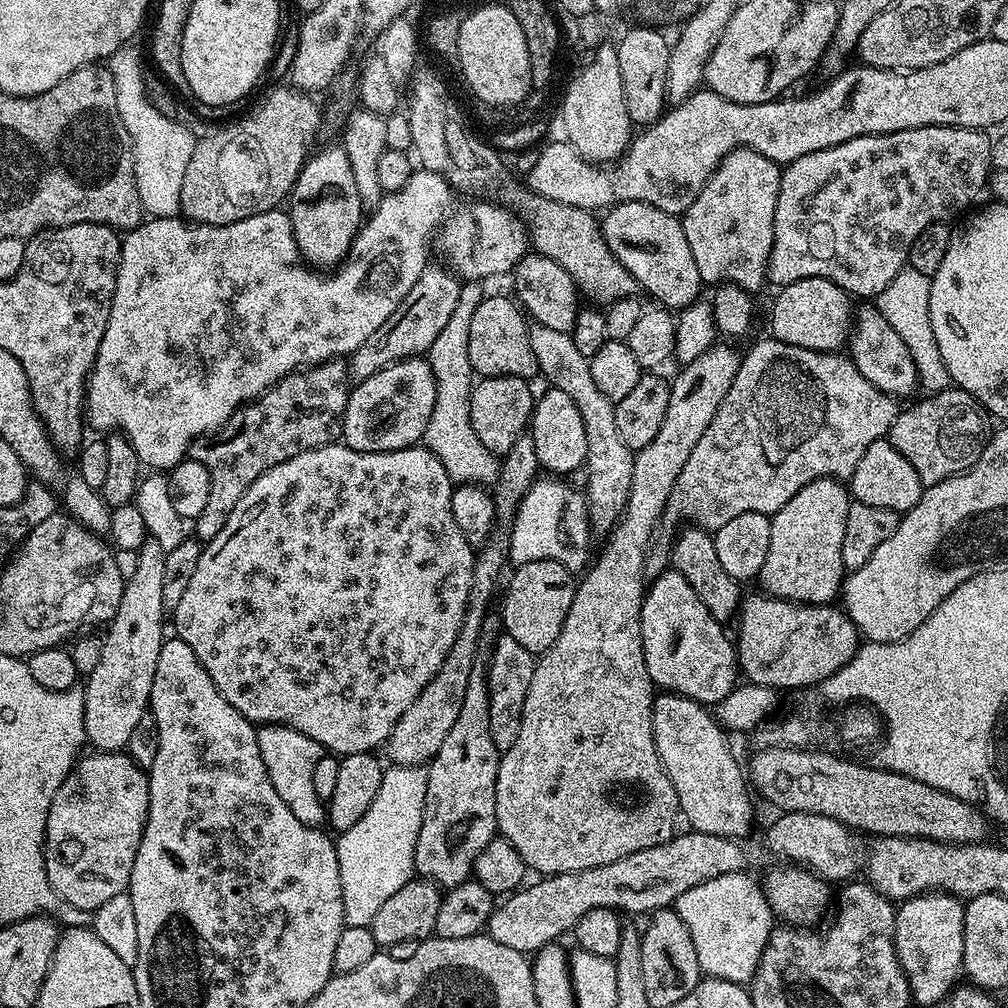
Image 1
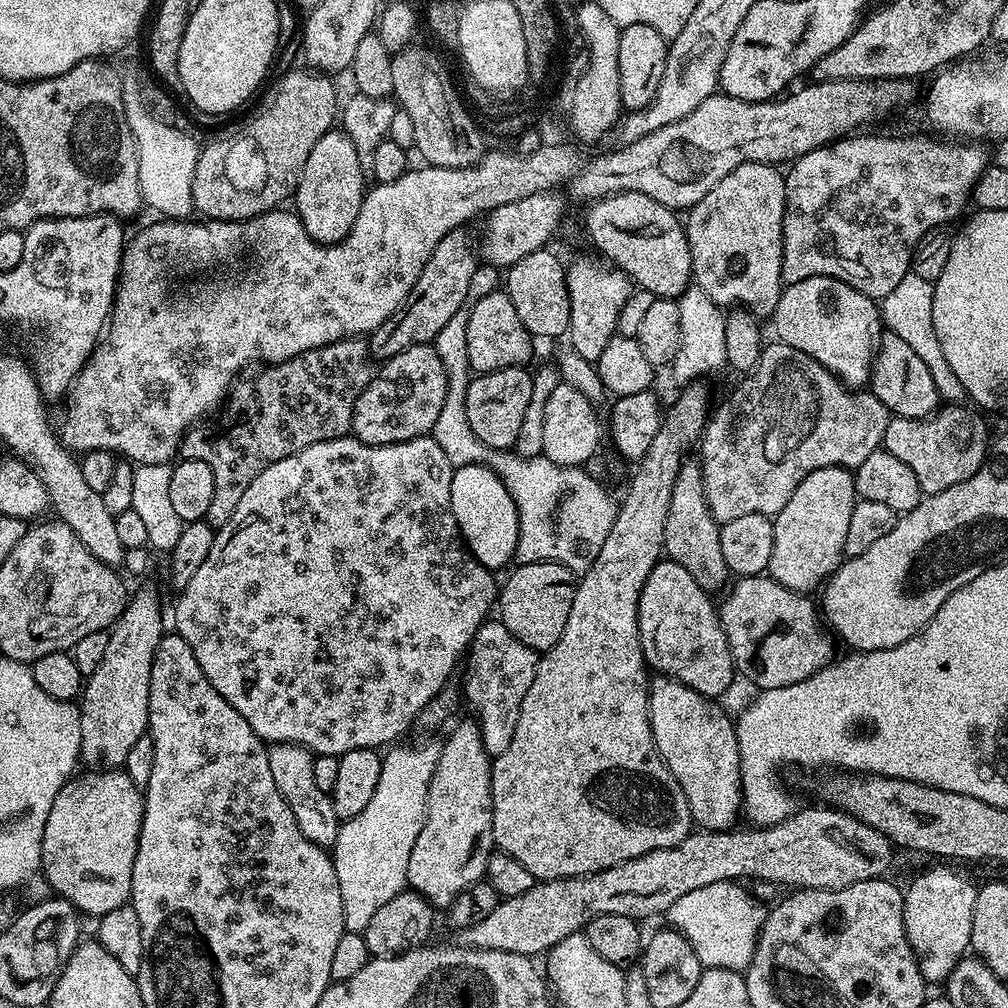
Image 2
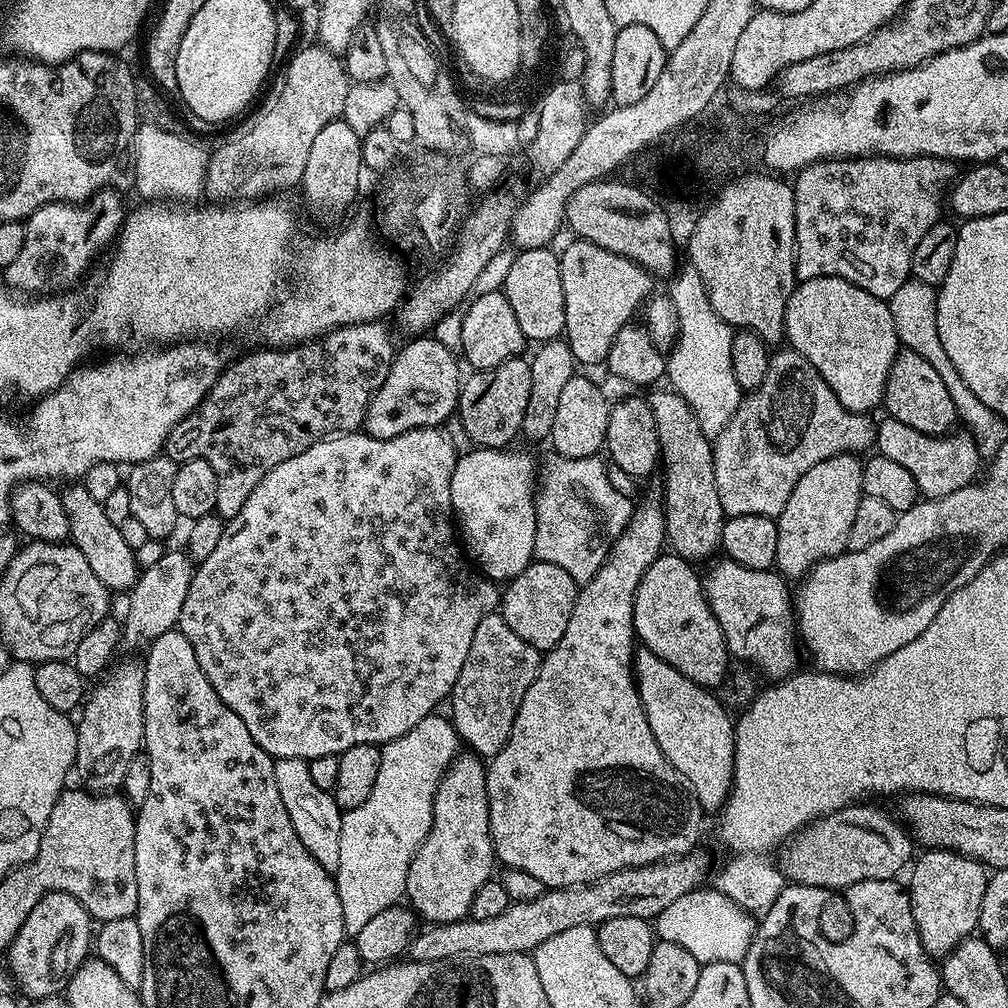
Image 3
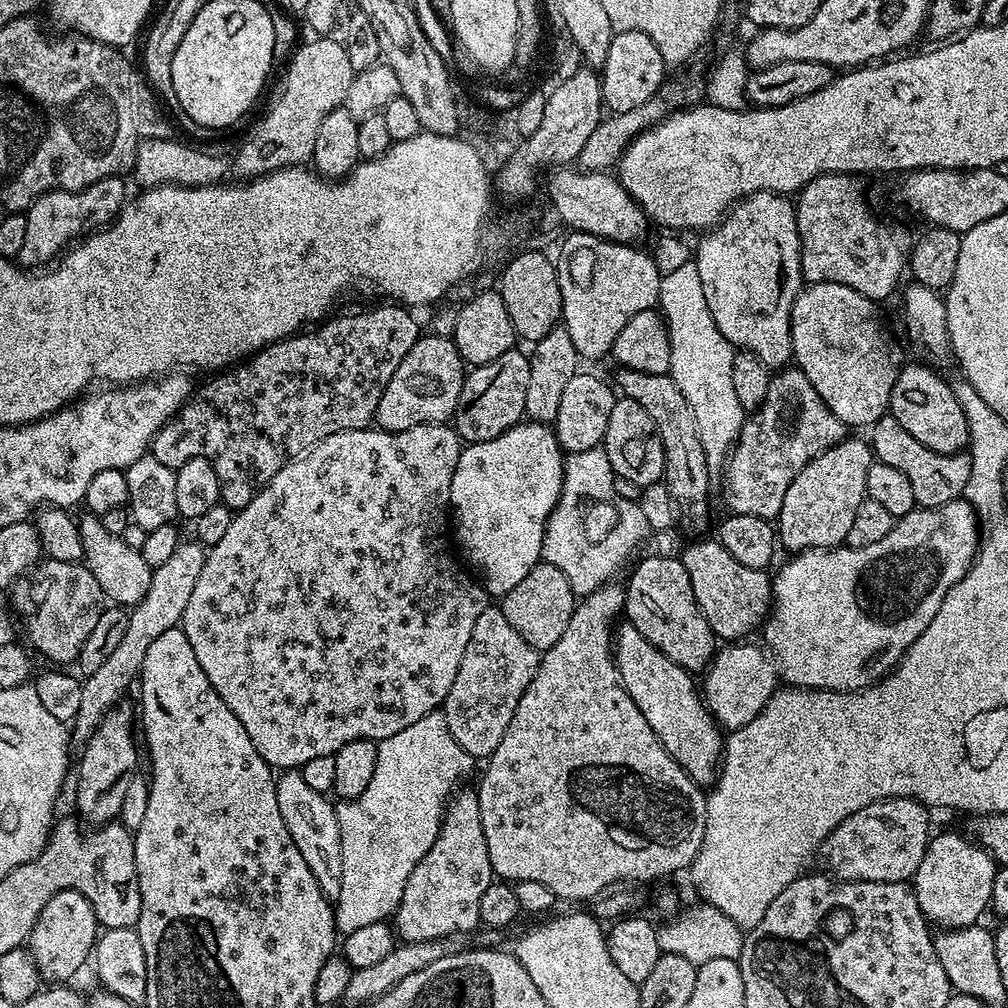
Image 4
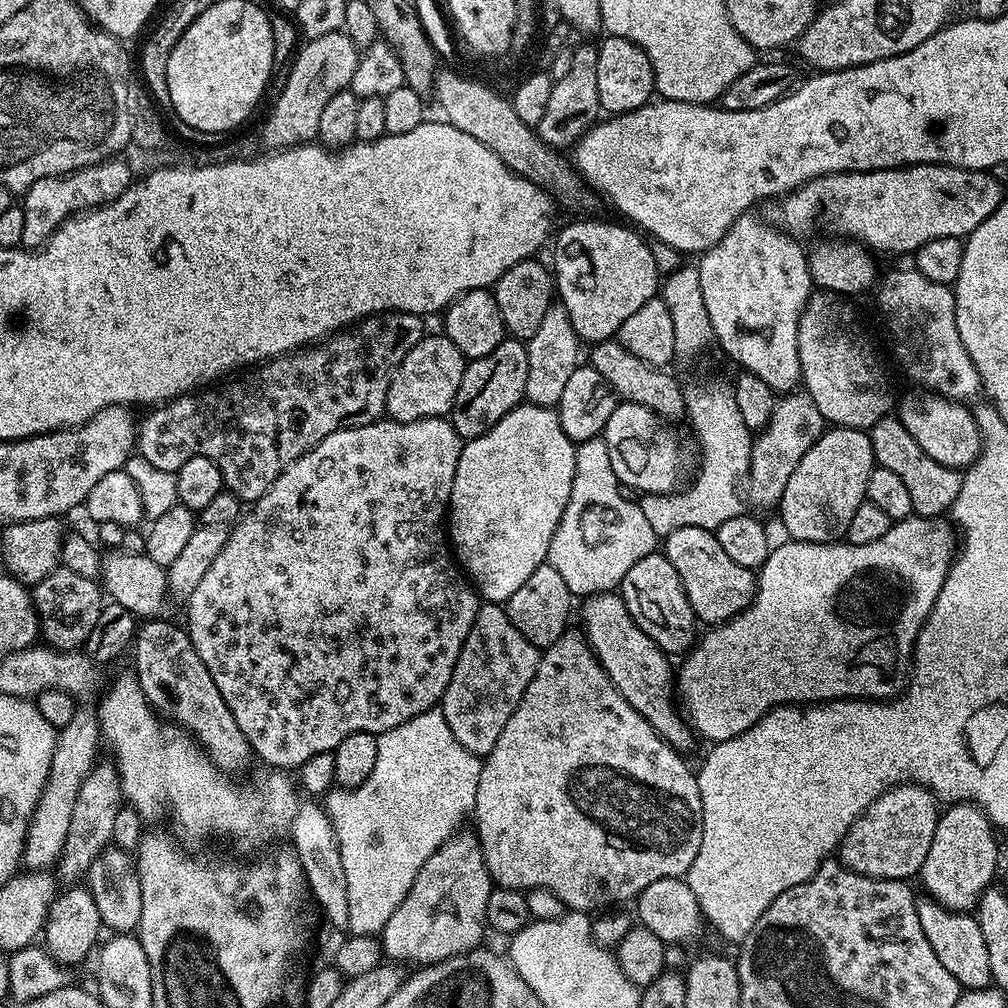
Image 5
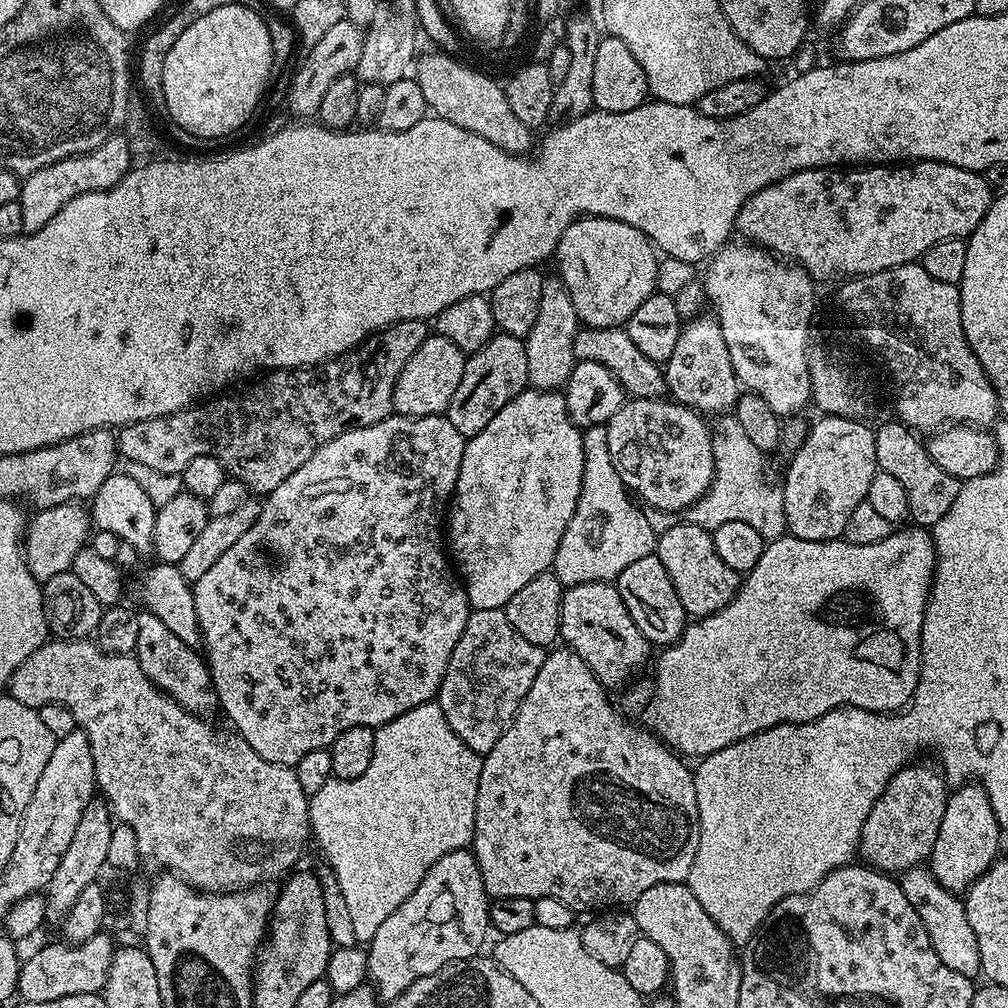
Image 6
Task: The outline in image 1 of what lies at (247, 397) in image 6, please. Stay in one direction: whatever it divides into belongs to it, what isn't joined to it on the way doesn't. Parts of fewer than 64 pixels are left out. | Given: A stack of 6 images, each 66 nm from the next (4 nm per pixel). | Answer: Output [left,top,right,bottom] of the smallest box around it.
[188,359,350,542]

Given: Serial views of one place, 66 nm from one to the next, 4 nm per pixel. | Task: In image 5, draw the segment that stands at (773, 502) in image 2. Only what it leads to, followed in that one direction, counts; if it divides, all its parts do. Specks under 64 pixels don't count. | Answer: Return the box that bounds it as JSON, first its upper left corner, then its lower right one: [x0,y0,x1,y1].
[746,390,826,509]

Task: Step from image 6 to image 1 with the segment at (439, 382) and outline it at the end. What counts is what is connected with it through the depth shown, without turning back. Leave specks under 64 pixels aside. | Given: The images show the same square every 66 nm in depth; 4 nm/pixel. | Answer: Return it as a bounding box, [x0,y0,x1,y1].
[342,359,436,452]

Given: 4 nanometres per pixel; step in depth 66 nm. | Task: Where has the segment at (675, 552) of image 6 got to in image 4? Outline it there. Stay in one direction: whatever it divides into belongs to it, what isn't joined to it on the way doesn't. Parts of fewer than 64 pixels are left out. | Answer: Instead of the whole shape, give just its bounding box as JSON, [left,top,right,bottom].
[678,538,772,642]

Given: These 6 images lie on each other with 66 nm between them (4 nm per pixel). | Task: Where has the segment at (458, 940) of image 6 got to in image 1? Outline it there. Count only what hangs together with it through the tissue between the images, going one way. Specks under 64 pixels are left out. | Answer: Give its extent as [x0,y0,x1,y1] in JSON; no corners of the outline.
[414,659,502,889]

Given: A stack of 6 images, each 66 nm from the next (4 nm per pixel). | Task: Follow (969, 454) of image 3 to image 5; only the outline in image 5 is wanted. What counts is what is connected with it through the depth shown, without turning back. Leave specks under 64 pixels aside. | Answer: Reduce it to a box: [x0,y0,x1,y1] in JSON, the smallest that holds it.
[867,415,962,518]

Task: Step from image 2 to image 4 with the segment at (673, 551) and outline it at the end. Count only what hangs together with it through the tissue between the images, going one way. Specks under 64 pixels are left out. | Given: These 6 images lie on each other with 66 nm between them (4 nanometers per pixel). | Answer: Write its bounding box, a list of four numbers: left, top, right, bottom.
[615,368,714,534]

